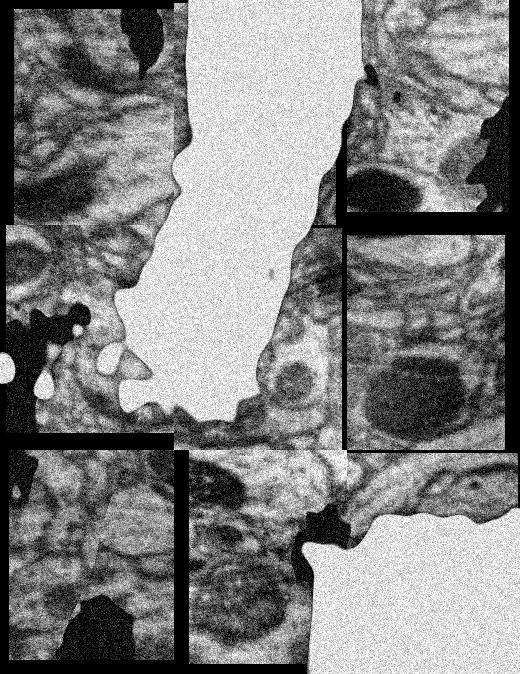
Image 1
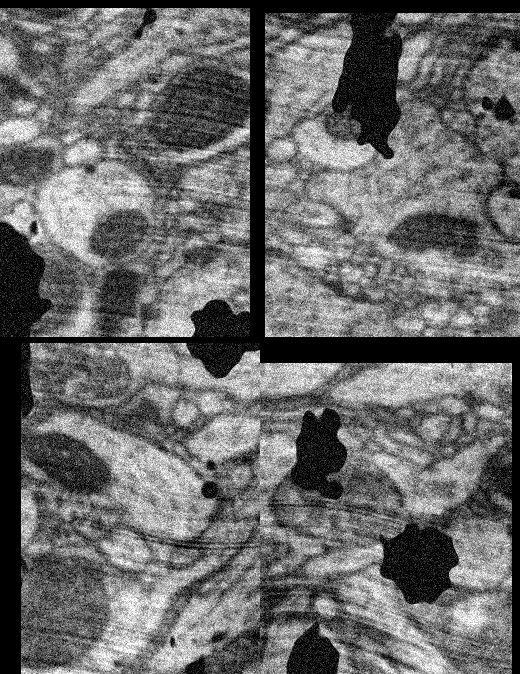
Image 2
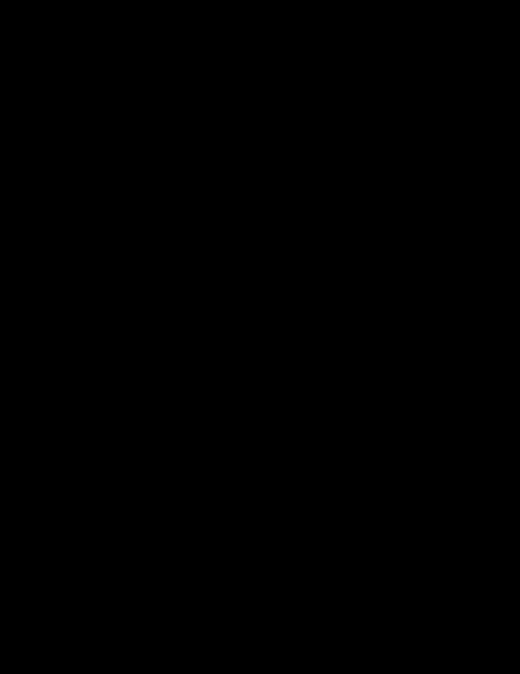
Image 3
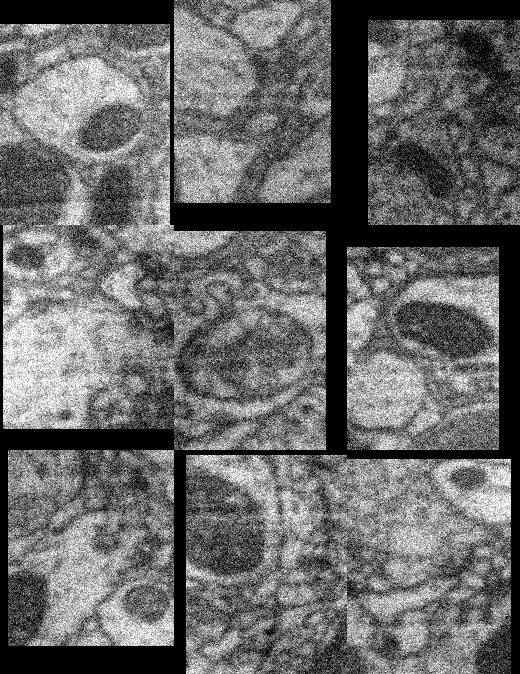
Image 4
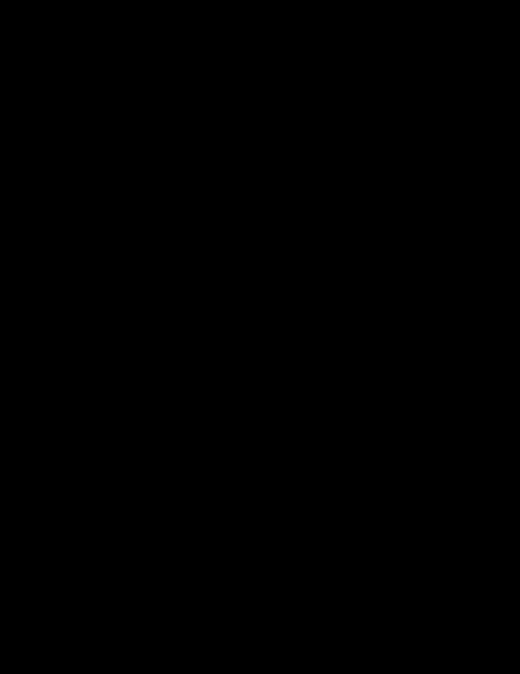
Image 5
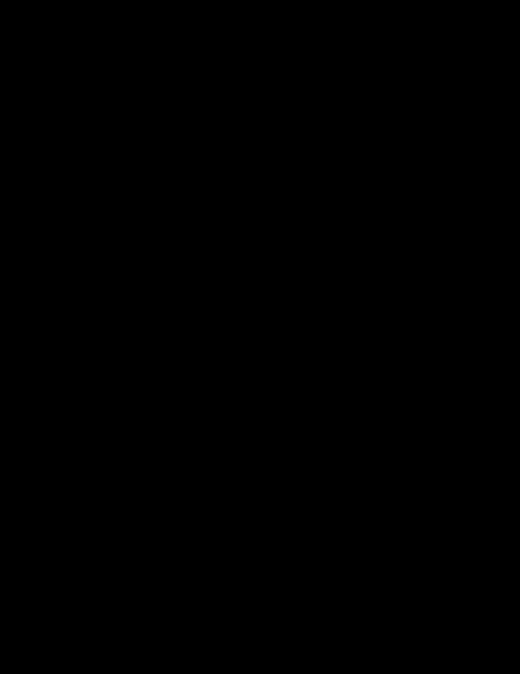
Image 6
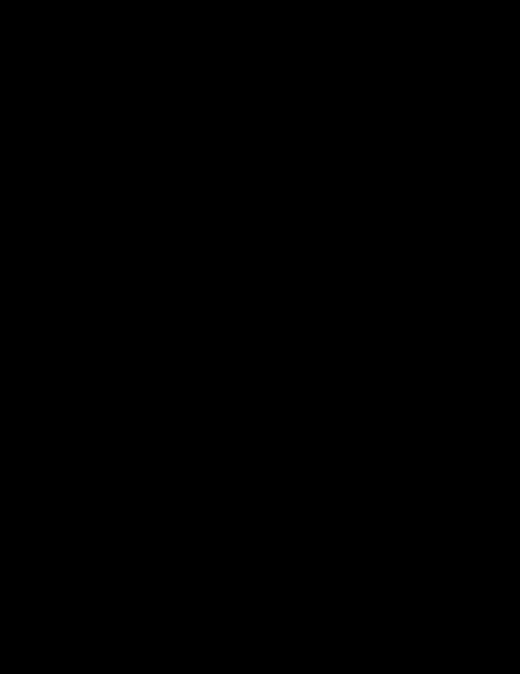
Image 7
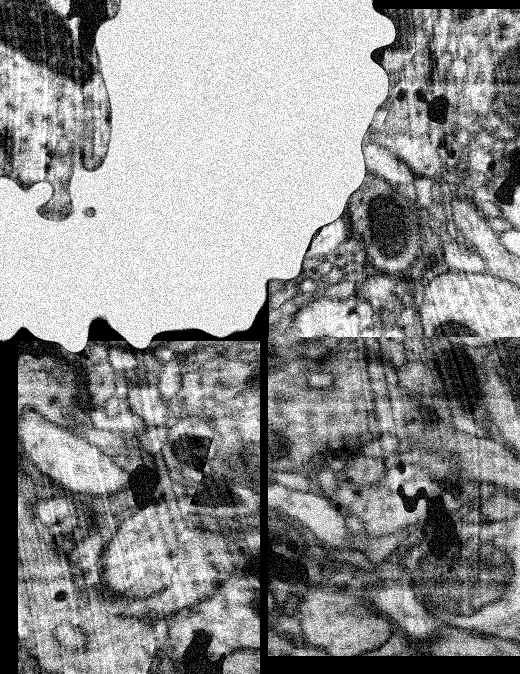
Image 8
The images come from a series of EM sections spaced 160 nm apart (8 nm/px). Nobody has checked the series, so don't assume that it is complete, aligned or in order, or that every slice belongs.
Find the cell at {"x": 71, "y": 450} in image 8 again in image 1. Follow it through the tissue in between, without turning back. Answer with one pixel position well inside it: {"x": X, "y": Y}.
{"x": 346, "y": 459}

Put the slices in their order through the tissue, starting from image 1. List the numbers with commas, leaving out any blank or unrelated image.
1, 4, 2, 8

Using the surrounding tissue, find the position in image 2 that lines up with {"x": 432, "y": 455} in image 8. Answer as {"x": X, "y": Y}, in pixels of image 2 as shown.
{"x": 394, "y": 392}

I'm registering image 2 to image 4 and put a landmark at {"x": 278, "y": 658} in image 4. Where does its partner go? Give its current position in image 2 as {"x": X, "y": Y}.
{"x": 108, "y": 112}

